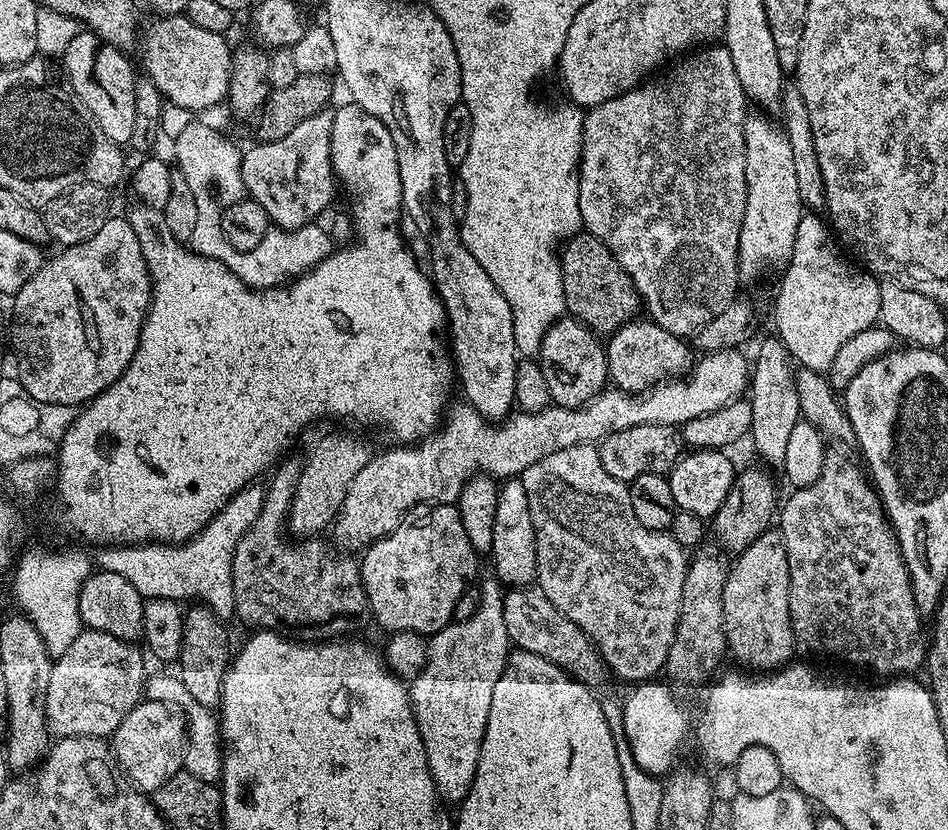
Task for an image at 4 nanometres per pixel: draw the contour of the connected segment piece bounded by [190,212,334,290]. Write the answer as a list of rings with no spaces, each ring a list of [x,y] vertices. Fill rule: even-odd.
[[[200,212],[200,220],[194,222],[194,234],[190,241],[190,247],[193,252],[214,258],[218,262],[222,262],[235,274],[238,278],[245,280],[248,285],[257,290],[266,288],[274,288],[283,285],[285,282],[291,281],[297,276],[303,276],[309,272],[311,268],[315,268],[318,262],[325,260],[334,250],[334,243],[328,237],[328,232],[324,228],[319,228],[319,223],[313,222],[303,224],[300,228],[278,228],[272,226],[269,228],[262,242],[258,243],[252,250],[239,252],[234,250],[234,246],[230,246],[230,242],[226,242],[226,234],[222,234],[222,222],[216,224],[216,212]]]

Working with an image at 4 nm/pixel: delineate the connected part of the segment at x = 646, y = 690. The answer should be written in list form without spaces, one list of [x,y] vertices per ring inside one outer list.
[[[640,682],[628,697],[623,697],[624,733],[630,742],[630,750],[634,754],[634,762],[642,766],[642,770],[660,778],[673,771],[677,763],[676,755],[684,744],[692,724],[688,721],[688,712],[680,705],[680,700],[664,684],[660,682]]]

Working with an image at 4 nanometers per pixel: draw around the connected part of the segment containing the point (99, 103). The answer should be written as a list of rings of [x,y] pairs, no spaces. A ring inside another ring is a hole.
[[[81,30],[62,53],[62,72],[74,94],[94,114],[98,126],[102,126],[102,134],[121,146],[127,145],[134,134],[134,86],[138,75],[124,56],[127,55],[121,49],[87,30]]]

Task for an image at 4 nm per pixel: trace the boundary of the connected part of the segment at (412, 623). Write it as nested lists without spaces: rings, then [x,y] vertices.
[[[419,504],[417,508],[410,509],[389,536],[367,545],[364,554],[360,560],[360,573],[368,595],[368,611],[371,619],[376,619],[388,634],[410,630],[428,638],[432,633],[440,632],[446,625],[453,623],[458,598],[462,598],[464,591],[478,576],[478,554],[474,546],[470,546],[470,538],[466,538],[456,504]]]

